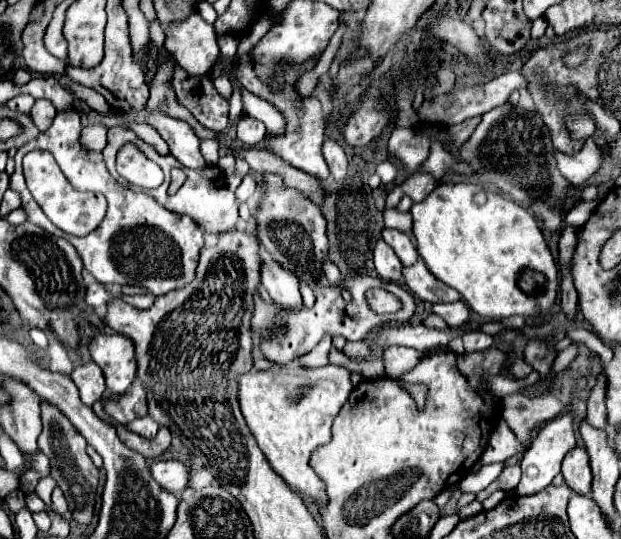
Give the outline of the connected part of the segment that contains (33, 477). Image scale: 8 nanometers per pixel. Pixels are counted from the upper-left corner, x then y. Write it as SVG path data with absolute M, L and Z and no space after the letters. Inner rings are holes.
M27 470L27 474L23 474L23 478L21 478L21 490L23 490L25 494L35 492L39 480L41 480L41 474L39 474L39 472L35 472L35 470Z

